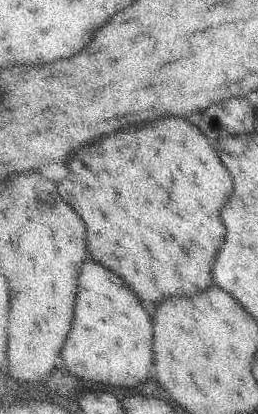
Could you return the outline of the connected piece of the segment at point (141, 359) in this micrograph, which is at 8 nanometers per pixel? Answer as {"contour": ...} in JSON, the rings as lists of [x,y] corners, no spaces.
{"contour":[[[90,261],[82,271],[78,311],[74,331],[64,347],[66,369],[82,380],[116,387],[138,387],[152,375],[154,359],[154,319],[142,305],[128,283],[100,265]]]}

